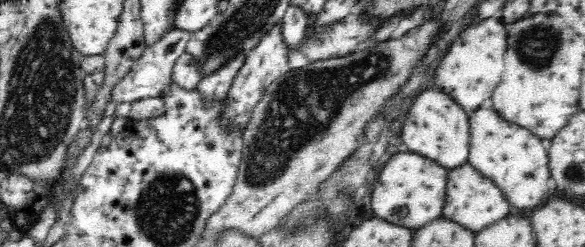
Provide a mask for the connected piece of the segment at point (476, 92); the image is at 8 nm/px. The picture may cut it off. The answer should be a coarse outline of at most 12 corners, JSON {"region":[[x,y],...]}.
{"region":[[497,19],[463,31],[435,85],[479,109],[503,79],[507,31]]}

